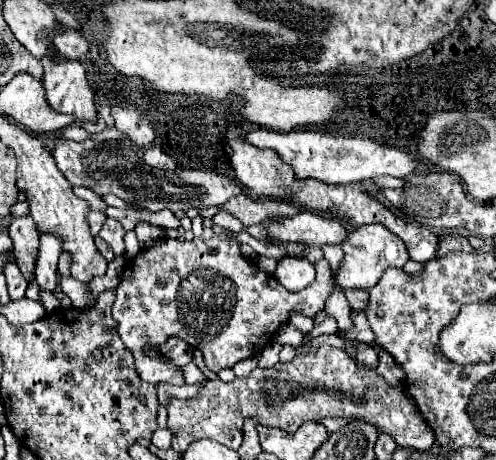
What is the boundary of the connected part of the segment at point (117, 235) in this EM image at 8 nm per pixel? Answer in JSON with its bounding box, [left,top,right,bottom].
[99,218,125,256]

